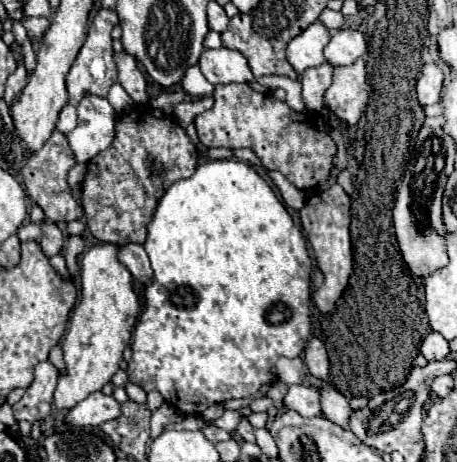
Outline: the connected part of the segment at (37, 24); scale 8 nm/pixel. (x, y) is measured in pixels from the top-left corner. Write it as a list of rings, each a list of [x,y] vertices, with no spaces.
[[[23,17],[21,23],[27,27],[31,39],[39,39],[45,33],[45,29],[49,27],[49,21],[45,17]]]

